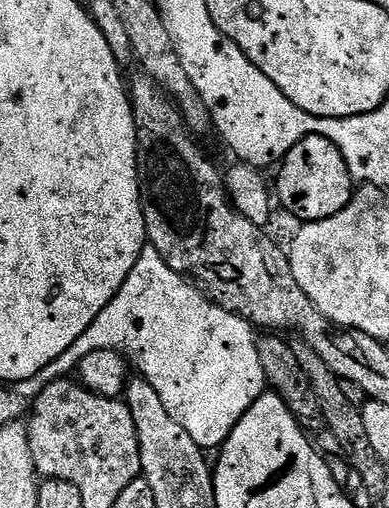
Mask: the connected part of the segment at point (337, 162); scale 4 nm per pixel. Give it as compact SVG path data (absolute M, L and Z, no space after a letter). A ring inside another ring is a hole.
M312 135L299 141L299 145L295 145L295 149L291 149L285 154L279 164L279 170L281 172L277 175L277 183L275 179L276 198L278 195L282 205L301 223L314 223L323 221L327 217L335 217L335 213L342 211L353 200L355 184L347 169L347 161L343 161L343 153L339 153L337 146L323 137Z

